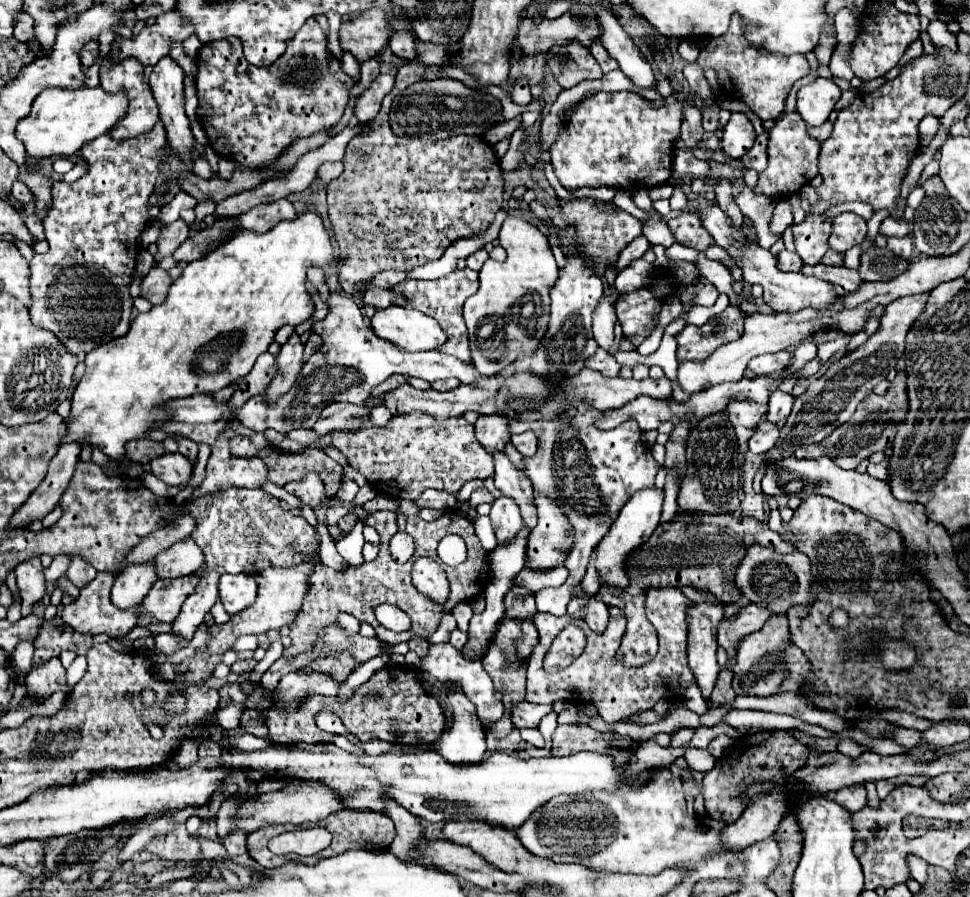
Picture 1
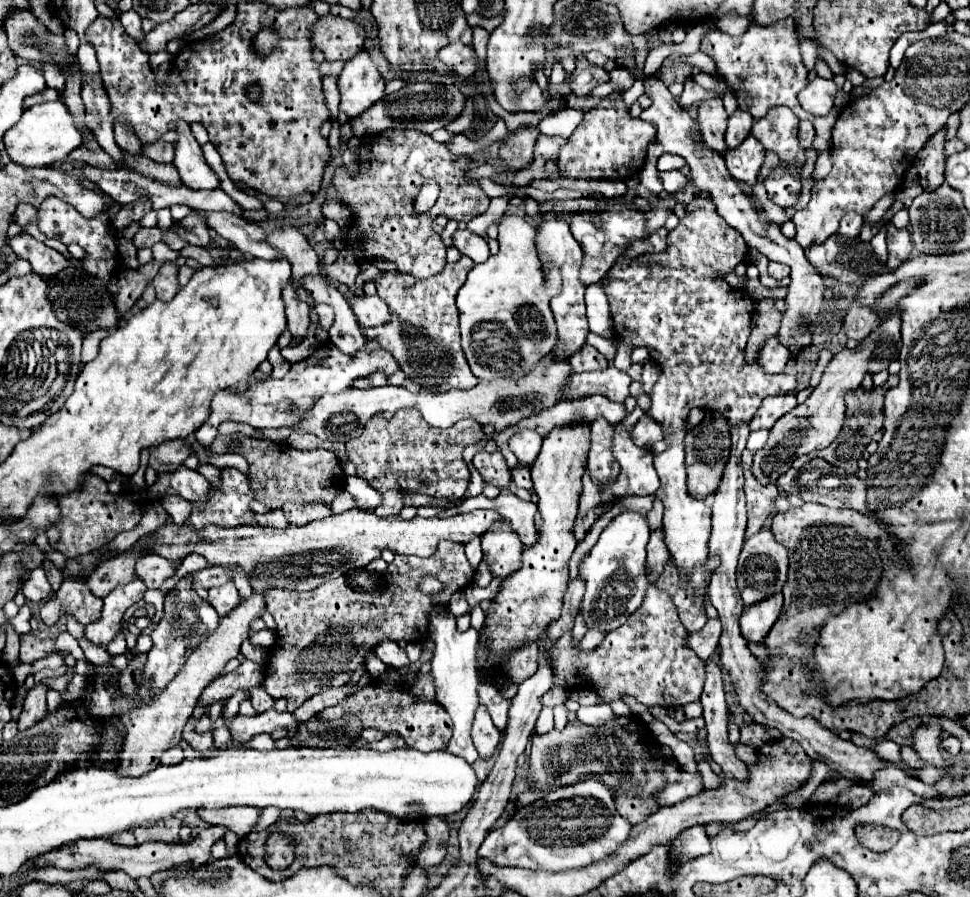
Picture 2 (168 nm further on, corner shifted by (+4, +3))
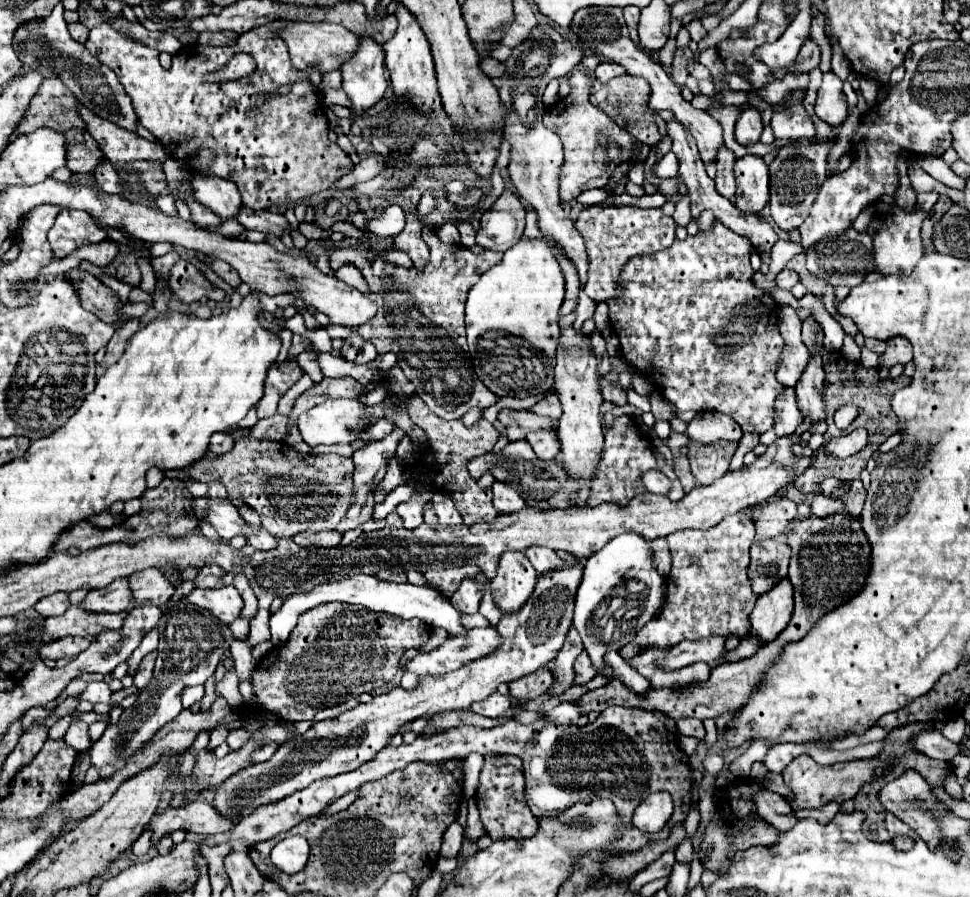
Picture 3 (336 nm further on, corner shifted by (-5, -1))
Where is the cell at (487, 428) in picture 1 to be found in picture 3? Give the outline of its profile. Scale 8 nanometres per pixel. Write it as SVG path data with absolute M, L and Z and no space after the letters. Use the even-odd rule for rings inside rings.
M496 481L492 485L492 493L494 493L494 509L498 513L516 513L526 507L526 501L520 497L520 493L516 493L506 483Z

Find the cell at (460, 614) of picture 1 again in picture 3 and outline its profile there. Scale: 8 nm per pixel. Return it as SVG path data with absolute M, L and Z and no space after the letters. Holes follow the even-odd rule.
M478 573L474 579L464 579L458 587L458 591L450 597L452 605L460 611L460 613L476 613L484 595L484 583L488 581L488 577L484 573Z

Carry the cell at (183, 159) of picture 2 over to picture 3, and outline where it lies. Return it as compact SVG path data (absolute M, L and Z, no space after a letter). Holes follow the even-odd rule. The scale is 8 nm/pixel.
M194 175L192 187L194 187L194 199L206 209L212 209L212 213L220 215L222 221L234 219L242 207L240 193L232 181Z

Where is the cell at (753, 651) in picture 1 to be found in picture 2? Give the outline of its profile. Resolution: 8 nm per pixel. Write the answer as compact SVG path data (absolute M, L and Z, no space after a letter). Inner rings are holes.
M783 595L767 597L759 605L751 605L741 615L741 633L745 641L763 641L777 621L783 607Z

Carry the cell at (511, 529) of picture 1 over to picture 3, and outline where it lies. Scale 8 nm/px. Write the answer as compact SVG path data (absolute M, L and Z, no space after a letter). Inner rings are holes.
M504 553L498 563L498 573L490 581L490 591L496 607L500 607L502 613L514 613L520 609L520 605L528 601L528 595L532 595L536 579L538 575L524 553Z

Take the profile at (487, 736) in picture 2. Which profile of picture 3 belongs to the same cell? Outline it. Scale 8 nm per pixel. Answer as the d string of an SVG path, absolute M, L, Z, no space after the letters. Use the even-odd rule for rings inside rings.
M498 755L484 757L486 765L480 775L480 785L476 793L476 803L480 809L480 819L492 841L498 839L526 839L532 837L538 829L538 821L530 813L524 799L524 775L516 767L496 767L494 759Z

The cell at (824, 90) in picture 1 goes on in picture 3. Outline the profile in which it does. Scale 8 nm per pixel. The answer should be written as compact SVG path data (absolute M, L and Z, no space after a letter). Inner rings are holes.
M832 71L824 75L824 81L818 89L814 111L818 119L822 119L832 127L838 127L848 117L848 105L846 95L842 91L842 81Z

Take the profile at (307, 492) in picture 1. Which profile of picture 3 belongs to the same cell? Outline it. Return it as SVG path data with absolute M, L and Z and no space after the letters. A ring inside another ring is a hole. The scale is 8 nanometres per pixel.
M306 531L306 533L298 533L294 537L296 545L312 545L312 547L324 547L324 549L340 545L340 539L342 539L342 535L336 531L322 531L322 533L308 533Z

